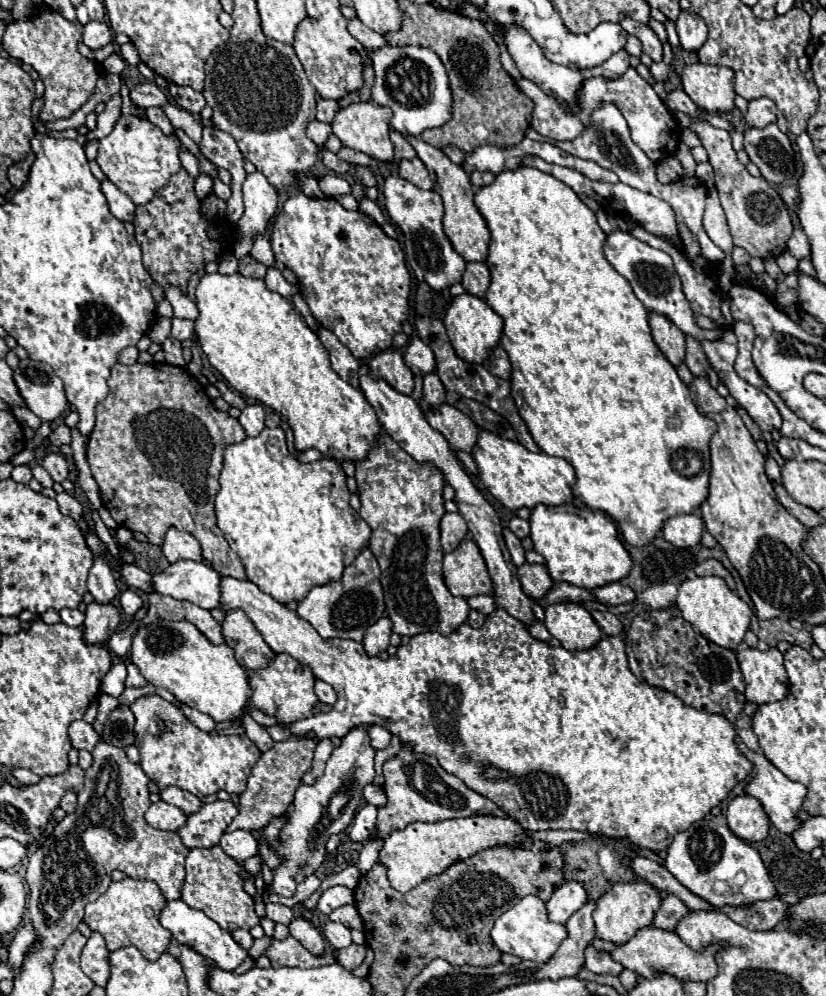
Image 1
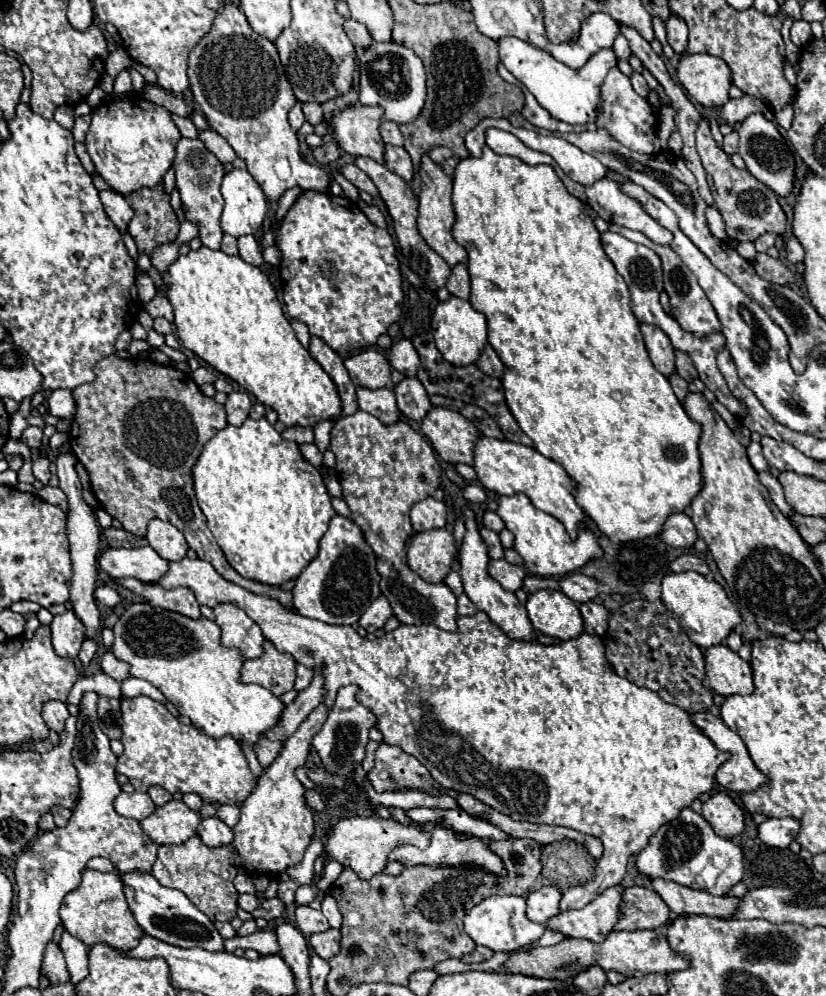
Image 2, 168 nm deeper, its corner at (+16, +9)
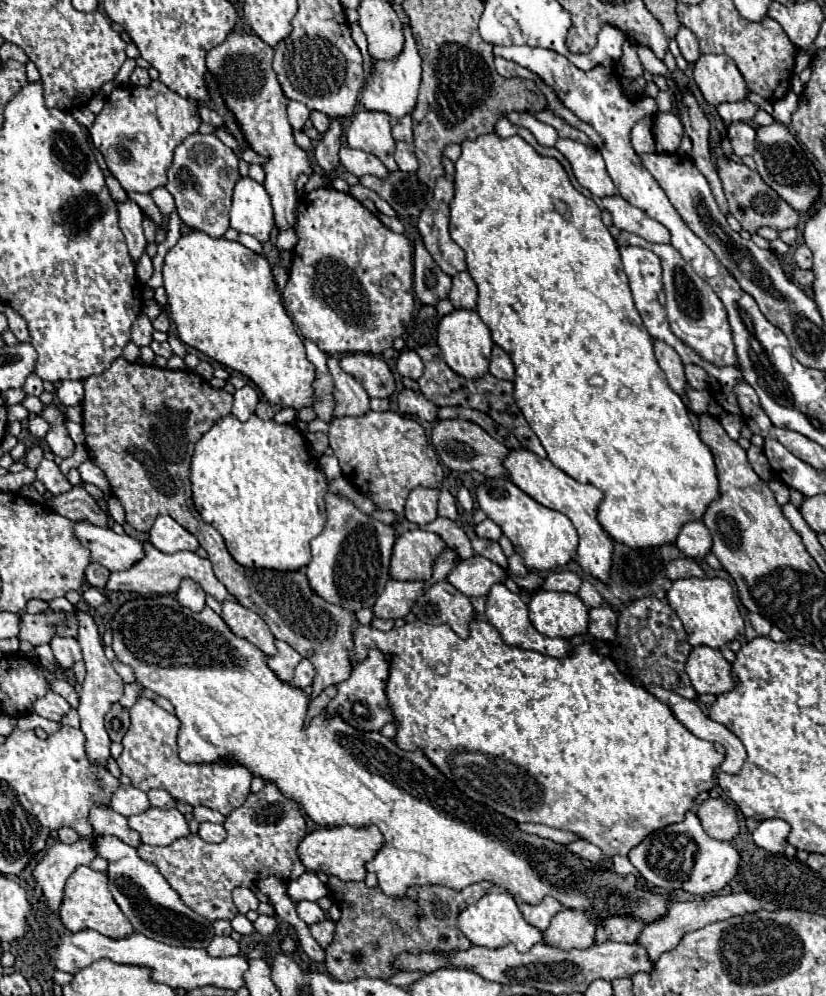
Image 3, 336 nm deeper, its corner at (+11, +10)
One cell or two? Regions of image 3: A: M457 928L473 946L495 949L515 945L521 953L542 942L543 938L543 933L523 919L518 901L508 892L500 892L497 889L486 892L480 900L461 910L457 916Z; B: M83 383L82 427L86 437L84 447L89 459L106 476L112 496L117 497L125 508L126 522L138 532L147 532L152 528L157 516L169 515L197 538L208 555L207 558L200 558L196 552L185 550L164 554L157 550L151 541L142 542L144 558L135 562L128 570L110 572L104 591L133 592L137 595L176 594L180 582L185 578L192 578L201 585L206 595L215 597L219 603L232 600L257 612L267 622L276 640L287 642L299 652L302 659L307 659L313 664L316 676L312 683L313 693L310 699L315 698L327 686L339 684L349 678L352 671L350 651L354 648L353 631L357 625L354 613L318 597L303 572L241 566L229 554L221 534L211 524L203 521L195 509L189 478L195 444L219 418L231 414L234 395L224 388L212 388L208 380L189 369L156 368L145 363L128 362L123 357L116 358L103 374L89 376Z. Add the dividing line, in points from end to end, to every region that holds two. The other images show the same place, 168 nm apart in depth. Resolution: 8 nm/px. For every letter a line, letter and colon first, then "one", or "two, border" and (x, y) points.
A: one
B: two, border (208, 558), (214, 576), (236, 600)

